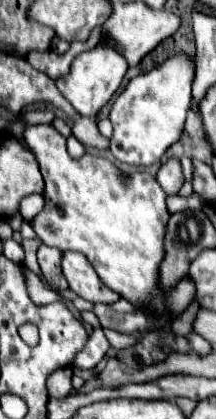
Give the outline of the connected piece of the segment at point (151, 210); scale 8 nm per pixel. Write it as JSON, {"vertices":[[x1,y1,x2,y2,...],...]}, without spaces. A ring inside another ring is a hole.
{"vertices":[[27,125,23,131,23,141,29,147,29,151,33,151,45,181,45,191,43,191,45,207,29,221,37,237,49,247,83,253,89,259,89,263,95,267,99,279,109,289,119,293,123,299,131,301,133,305,143,303,143,307,149,309,149,313,153,315,167,313,169,319,181,313,195,297,195,285,191,279,183,279,169,293,165,293,159,287,159,263,163,259,163,235,165,235,169,213,165,207,165,191,159,187,155,177,147,173,135,173,129,177,129,183,125,187,119,179,119,169,111,161,103,159,101,155,85,153,83,157,73,159,67,153,65,137,53,125]]}

